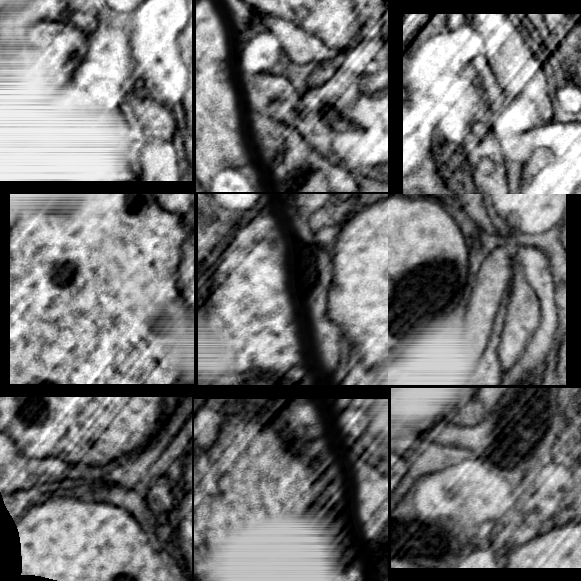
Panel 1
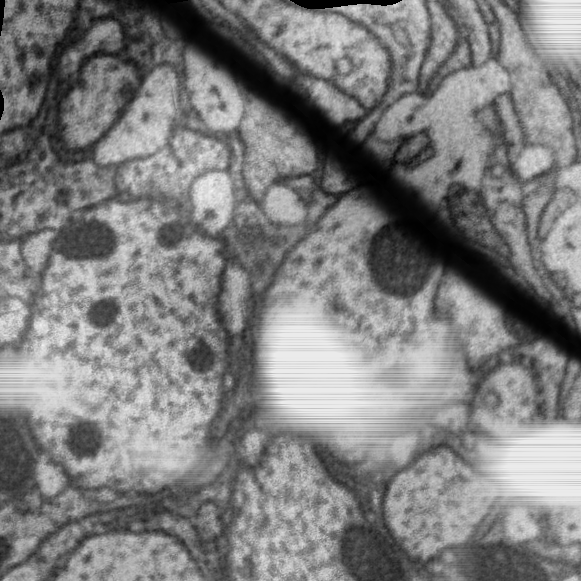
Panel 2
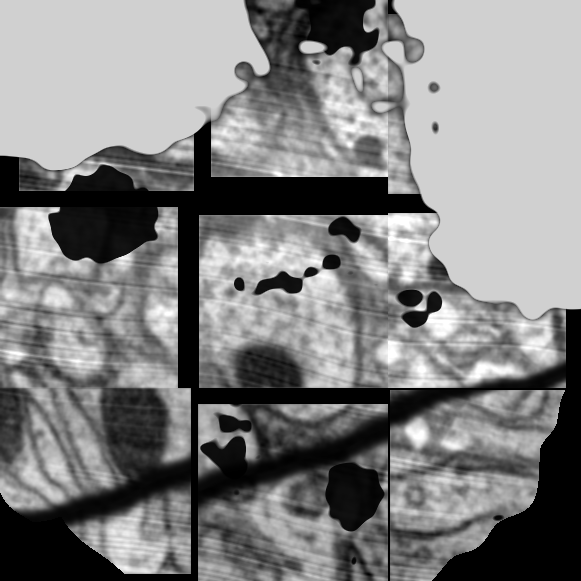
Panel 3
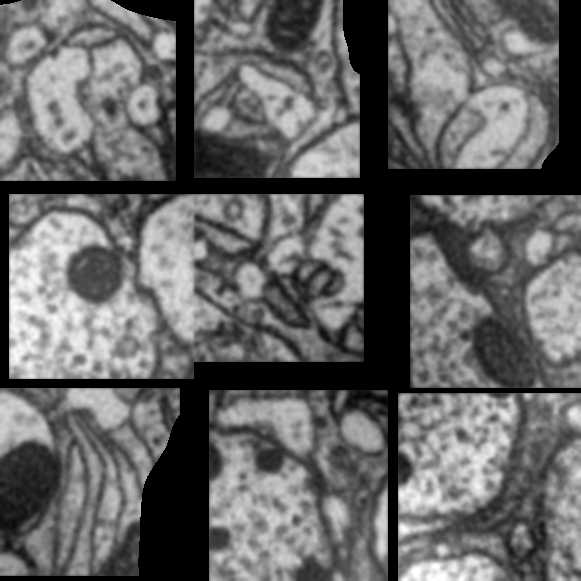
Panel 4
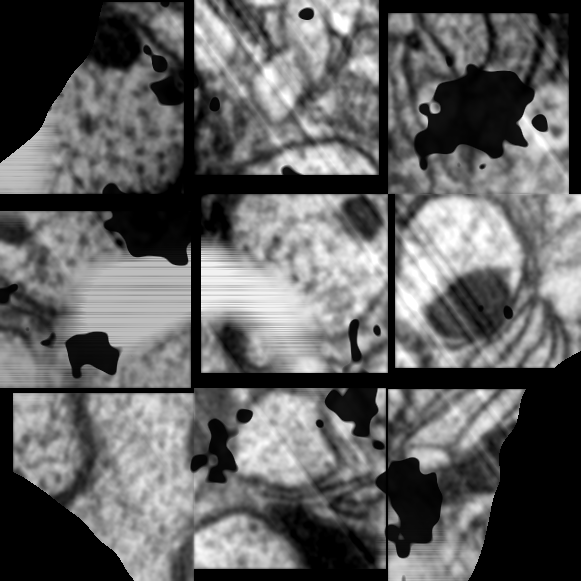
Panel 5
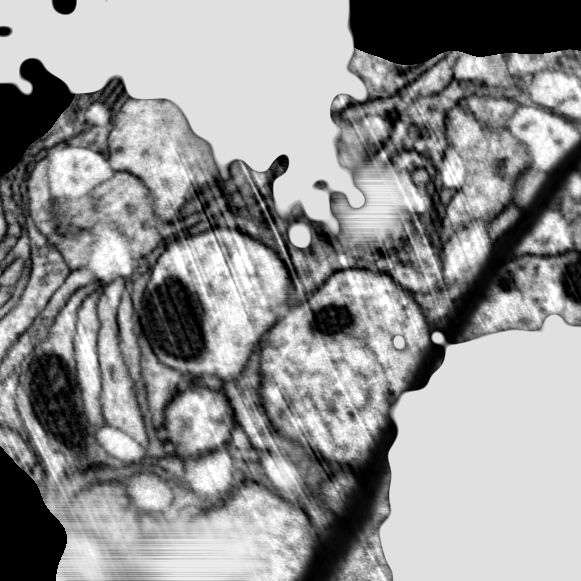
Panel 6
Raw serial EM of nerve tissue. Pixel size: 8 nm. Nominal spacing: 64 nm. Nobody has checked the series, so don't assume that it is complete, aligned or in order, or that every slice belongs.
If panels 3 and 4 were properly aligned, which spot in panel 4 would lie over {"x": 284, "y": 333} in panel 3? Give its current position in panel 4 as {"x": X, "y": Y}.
{"x": 57, "y": 301}

